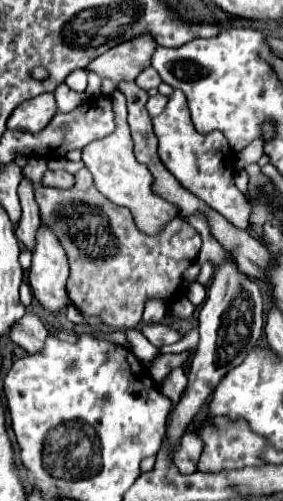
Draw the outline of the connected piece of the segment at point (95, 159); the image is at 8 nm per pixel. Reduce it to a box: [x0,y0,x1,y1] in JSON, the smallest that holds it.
[83,91,181,235]

